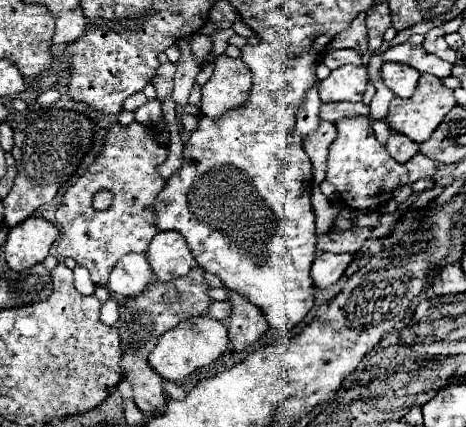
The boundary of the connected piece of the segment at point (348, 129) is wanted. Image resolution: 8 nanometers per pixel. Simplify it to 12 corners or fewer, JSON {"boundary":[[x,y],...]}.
{"boundary":[[368,117],[340,119],[326,181],[350,209],[378,209],[432,179],[436,161],[396,163]]}

